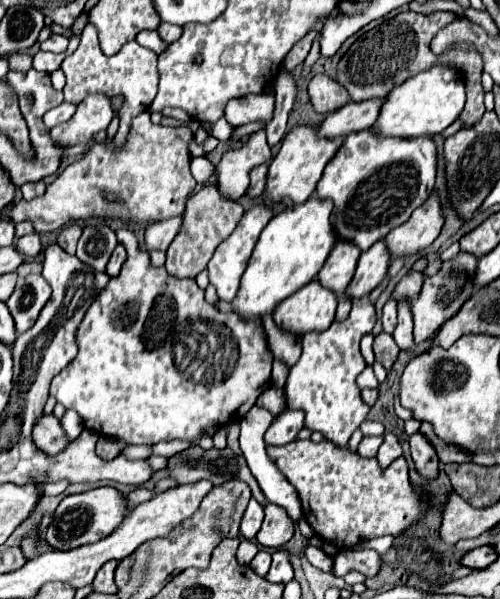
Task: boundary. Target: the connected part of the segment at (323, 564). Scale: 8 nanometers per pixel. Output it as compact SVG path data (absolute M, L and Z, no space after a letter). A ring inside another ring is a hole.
M308 545L306 547L306 557L314 567L318 567L322 571L330 571L330 567L332 567L332 557L328 557L320 547Z

